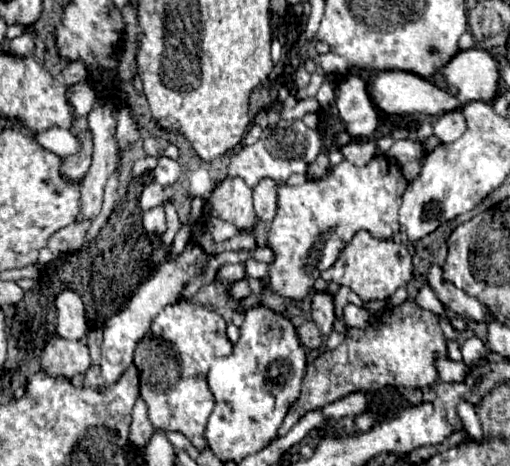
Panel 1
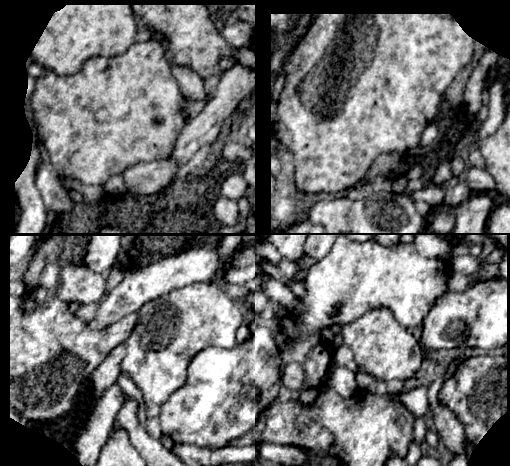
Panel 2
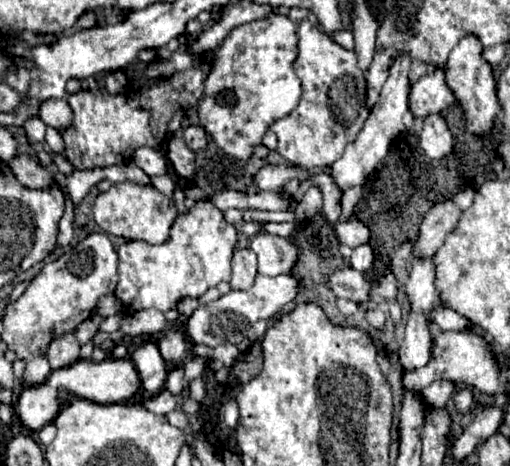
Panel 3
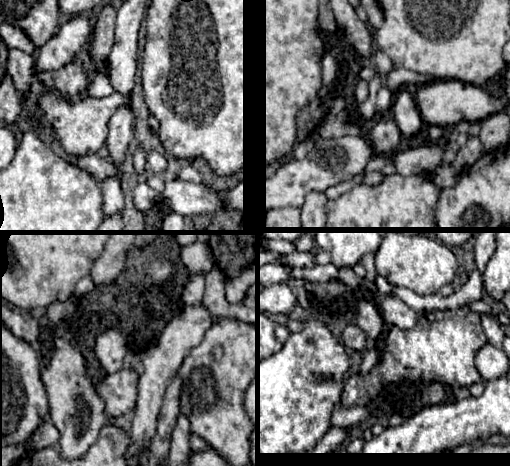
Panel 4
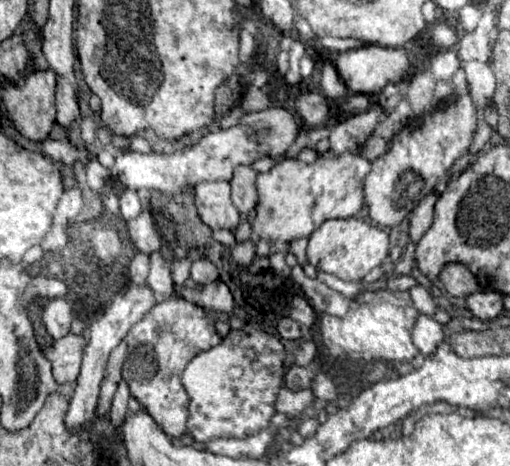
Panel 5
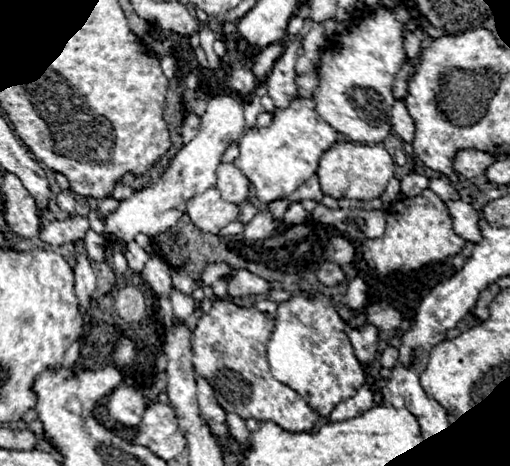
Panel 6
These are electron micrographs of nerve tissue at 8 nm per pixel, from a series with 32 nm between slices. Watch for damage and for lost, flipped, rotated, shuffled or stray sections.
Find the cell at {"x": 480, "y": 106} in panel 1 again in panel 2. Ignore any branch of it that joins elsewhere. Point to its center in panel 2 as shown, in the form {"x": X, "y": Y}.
{"x": 490, "y": 315}

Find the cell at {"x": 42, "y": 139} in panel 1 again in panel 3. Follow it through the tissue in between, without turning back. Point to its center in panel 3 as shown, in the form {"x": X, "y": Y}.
{"x": 447, "y": 319}

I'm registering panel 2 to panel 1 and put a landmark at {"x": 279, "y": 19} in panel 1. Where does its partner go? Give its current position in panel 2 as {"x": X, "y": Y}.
{"x": 450, "y": 109}

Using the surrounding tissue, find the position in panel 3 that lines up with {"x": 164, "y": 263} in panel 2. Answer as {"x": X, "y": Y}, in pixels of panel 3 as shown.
{"x": 376, "y": 157}

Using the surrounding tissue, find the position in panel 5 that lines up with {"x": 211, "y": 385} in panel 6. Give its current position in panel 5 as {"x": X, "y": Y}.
{"x": 129, "y": 351}

